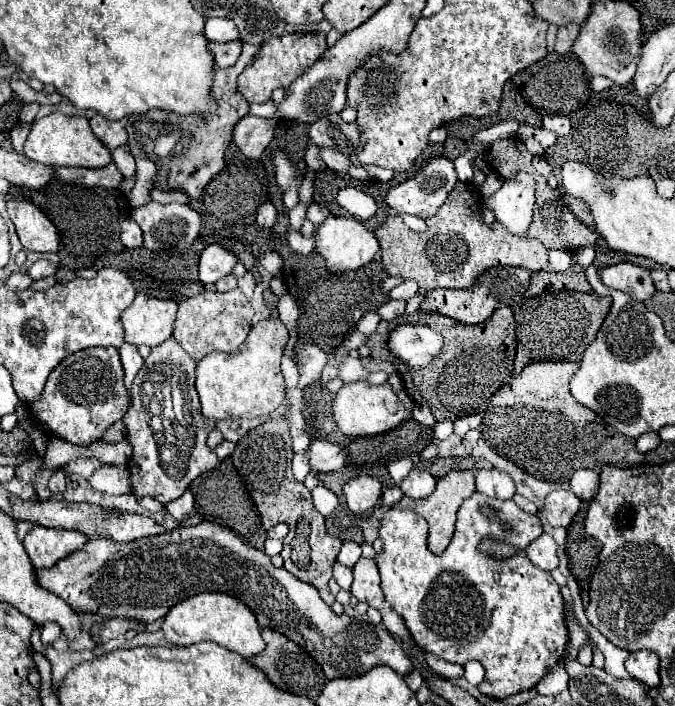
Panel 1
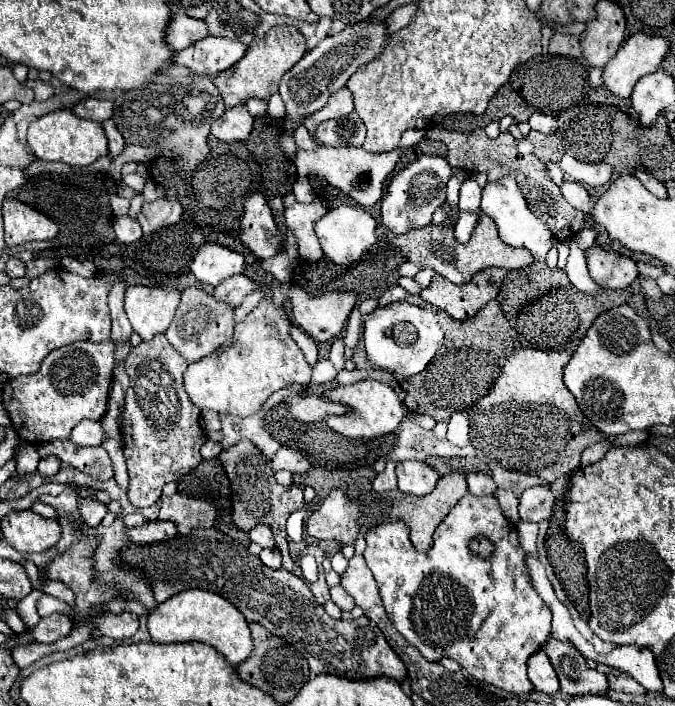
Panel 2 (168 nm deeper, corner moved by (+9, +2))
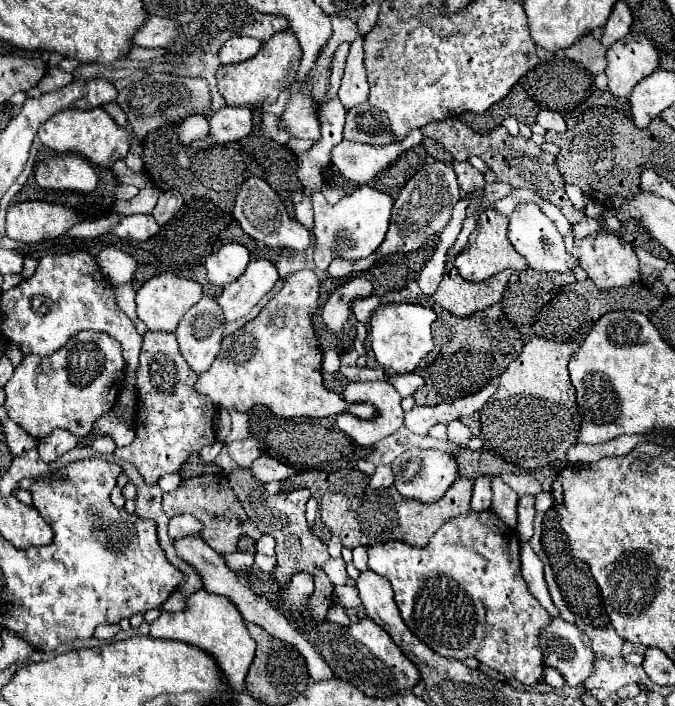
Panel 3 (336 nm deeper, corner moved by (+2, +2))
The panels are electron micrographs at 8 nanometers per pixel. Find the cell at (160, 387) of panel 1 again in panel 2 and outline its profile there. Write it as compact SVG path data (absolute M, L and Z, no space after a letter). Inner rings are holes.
M155 335L151 341L131 347L125 359L129 389L125 391L121 433L123 455L129 471L127 497L135 507L155 505L167 483L177 483L203 461L199 453L205 441L199 425L201 411L191 403L183 387L183 373L187 365L187 359L169 345L165 335Z

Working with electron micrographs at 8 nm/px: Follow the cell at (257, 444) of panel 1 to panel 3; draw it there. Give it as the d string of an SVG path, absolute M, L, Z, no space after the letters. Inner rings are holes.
M234 469L230 473L228 481L230 481L234 495L242 503L246 515L256 523L258 531L268 533L276 539L276 567L272 569L270 577L280 587L286 587L286 583L292 579L294 573L310 573L314 577L314 593L308 599L310 605L304 611L304 615L312 621L324 621L326 611L332 605L334 585L330 583L326 573L320 569L320 565L324 565L326 559L330 557L326 551L326 545L310 531L306 517L304 517L304 509L306 509L306 501L310 497L310 491L308 489L296 489L290 493L264 495L262 485L258 485L258 481L254 481L254 477L250 477L250 469Z

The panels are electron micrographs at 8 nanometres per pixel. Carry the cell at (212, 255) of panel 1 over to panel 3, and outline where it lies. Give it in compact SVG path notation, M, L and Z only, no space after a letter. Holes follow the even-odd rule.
M228 243L218 253L210 255L204 265L208 269L208 279L224 287L236 281L236 277L244 273L248 261L250 261L250 253L244 245Z

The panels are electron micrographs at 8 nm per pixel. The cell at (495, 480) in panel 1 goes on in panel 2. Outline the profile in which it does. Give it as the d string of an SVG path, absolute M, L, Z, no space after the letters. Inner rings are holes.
M469 473L467 483L469 483L469 493L473 493L477 497L493 495L497 491L497 483L485 473Z

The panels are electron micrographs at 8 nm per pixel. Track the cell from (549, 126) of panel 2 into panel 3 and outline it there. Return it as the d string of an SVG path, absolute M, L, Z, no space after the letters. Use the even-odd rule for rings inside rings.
M542 109L542 111L538 113L538 121L536 121L536 123L542 125L544 129L548 129L548 131L558 131L558 133L566 131L566 123L564 123L564 119L562 119L562 115L560 115L558 111Z

